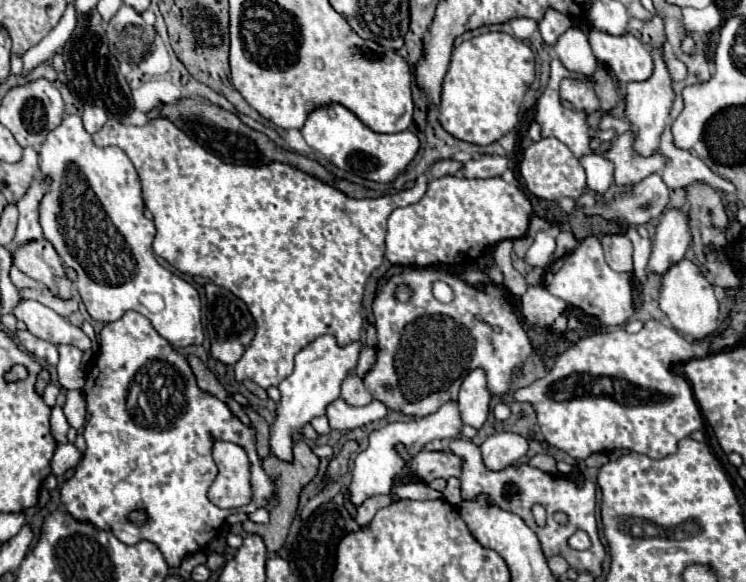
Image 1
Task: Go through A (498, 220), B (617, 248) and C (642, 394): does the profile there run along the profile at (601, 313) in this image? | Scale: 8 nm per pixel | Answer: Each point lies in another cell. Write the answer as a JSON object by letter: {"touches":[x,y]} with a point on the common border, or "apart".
{"A":"apart","B":{"touches":[607,263]},"C":{"touches":[613,327]}}

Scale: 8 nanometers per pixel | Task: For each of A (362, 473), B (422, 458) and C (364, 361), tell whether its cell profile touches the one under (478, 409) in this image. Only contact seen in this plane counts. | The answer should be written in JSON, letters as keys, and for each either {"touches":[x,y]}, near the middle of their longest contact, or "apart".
{"A":{"touches":[458,413]},"B":"apart","C":"apart"}

